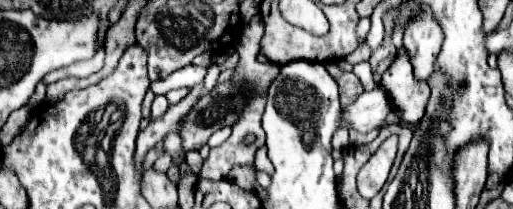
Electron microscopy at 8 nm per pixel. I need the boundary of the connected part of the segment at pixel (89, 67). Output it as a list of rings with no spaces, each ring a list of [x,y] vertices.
[[[104,44],[99,48],[98,53],[92,59],[79,61],[70,66],[60,68],[45,75],[42,81],[49,85],[60,79],[70,76],[84,78],[99,71],[104,65],[105,48]]]

